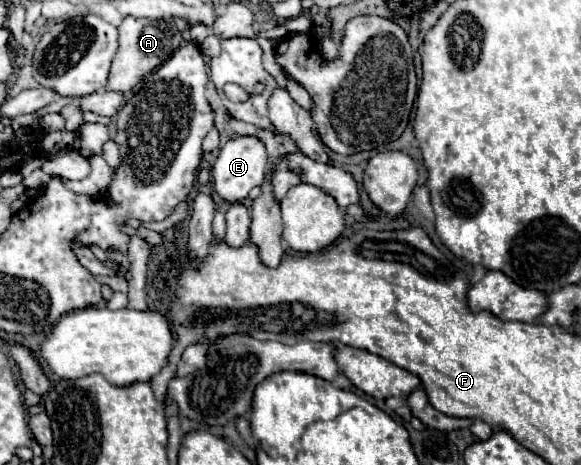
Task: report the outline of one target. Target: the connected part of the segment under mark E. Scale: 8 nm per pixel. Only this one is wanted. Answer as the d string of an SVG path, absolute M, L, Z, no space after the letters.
M235 136L227 140L227 144L221 148L211 168L217 194L231 204L245 200L251 188L261 186L265 178L265 170L267 170L267 150L265 150L265 144L257 136Z

